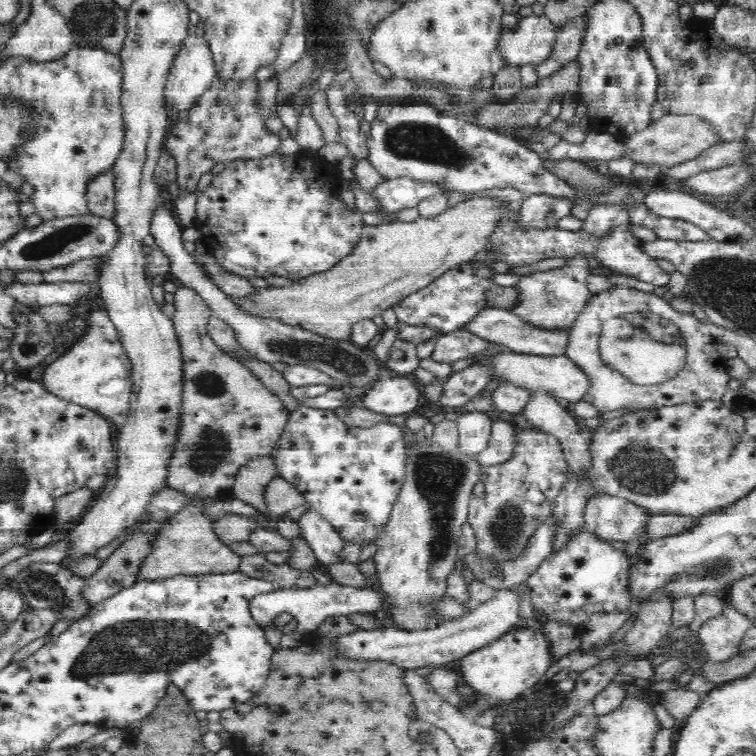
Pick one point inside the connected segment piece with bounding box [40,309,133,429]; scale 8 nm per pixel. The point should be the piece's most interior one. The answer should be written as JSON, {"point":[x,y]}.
{"point":[95,373]}

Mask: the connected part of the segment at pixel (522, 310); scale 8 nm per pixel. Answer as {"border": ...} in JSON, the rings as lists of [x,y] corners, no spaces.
{"border":[[[569,257],[560,269],[524,275],[515,285],[520,296],[510,312],[520,321],[528,323],[528,326],[540,330],[572,330],[580,314],[592,302],[593,293],[587,288],[586,282],[592,273],[590,262],[579,257]]]}

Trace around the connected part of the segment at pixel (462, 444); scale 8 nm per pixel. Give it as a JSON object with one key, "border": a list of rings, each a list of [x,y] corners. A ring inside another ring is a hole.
{"border":[[[466,412],[458,417],[456,426],[459,432],[458,449],[474,456],[486,448],[493,422],[488,413]]]}

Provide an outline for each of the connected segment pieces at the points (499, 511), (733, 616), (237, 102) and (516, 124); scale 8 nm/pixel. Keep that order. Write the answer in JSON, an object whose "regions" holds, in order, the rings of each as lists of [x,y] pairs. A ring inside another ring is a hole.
{"regions":[[[[533,426],[515,427],[514,435],[514,454],[502,464],[483,466],[480,480],[484,483],[484,495],[472,497],[468,504],[468,522],[476,537],[474,552],[495,562],[522,556],[536,528],[553,514],[552,506],[569,477],[564,450],[553,434]]],[[[724,602],[722,614],[704,622],[698,630],[709,660],[724,662],[740,654],[739,644],[746,631],[754,624],[754,621],[737,611],[730,603]]],[[[218,74],[211,83],[210,89],[199,98],[199,104],[182,114],[182,118],[170,120],[172,128],[166,141],[165,150],[169,152],[177,164],[177,185],[182,197],[196,190],[198,180],[202,174],[210,172],[220,162],[231,162],[236,158],[264,158],[278,152],[280,135],[272,133],[264,125],[263,110],[257,105],[257,96],[260,82],[225,82]]],[[[569,61],[566,66],[562,66],[556,75],[546,79],[540,79],[529,88],[522,88],[516,96],[510,101],[499,101],[497,103],[488,103],[482,108],[476,110],[475,123],[478,126],[495,130],[497,128],[524,128],[524,126],[537,127],[538,119],[546,114],[548,106],[553,101],[559,99],[566,92],[578,94],[580,83],[579,62]]]]}

